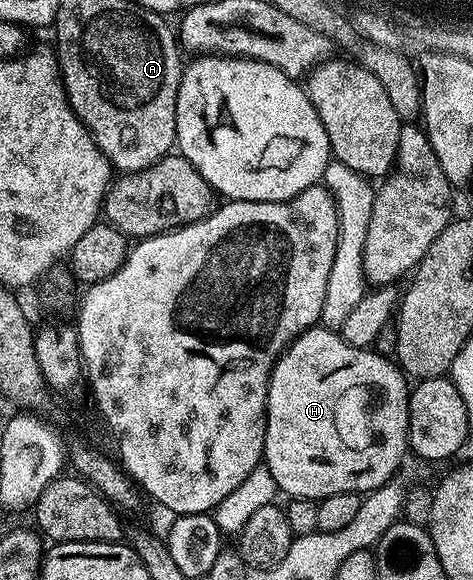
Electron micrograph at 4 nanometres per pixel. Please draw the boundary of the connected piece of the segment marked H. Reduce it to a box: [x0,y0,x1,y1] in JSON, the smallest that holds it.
[263,327,411,501]

